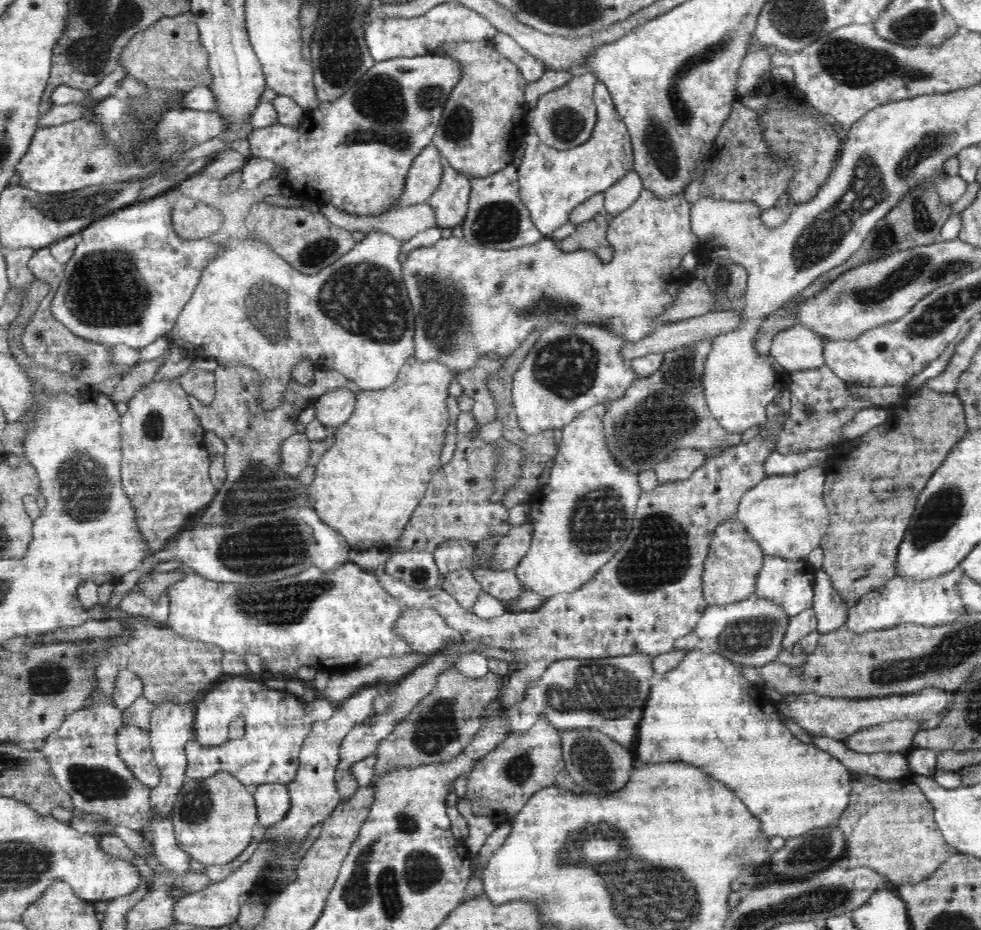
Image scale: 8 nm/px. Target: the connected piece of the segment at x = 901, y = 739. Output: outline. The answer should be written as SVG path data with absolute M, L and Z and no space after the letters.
M916 719L891 720L860 729L843 743L860 754L907 753L913 748L914 734L922 731L922 723Z

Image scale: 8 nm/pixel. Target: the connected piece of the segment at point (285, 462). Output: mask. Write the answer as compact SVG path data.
M305 433L292 434L290 438L282 442L280 446L280 467L287 475L296 477L300 476L306 466L308 466L308 458L310 458L310 442L311 440Z

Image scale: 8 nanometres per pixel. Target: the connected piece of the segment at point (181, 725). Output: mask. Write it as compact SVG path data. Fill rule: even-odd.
M171 698L156 703L156 708L150 712L151 750L157 766L161 771L160 785L151 788L149 792L149 805L152 813L160 815L160 819L171 815L175 806L176 796L180 794L182 786L186 784L186 770L188 758L186 757L186 744L195 741L194 732L195 705L191 702L175 704Z

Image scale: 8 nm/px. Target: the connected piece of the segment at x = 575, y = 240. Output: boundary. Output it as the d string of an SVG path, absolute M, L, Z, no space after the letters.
M599 213L592 220L577 225L570 236L558 241L558 246L564 252L594 251L602 263L610 263L614 256L614 248L606 239L606 230L608 220Z

